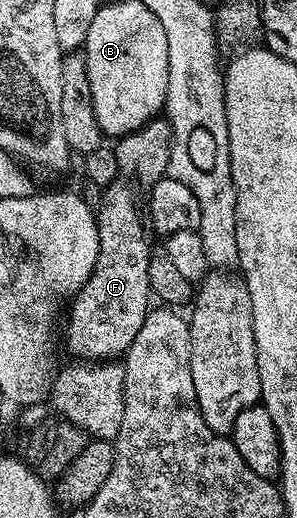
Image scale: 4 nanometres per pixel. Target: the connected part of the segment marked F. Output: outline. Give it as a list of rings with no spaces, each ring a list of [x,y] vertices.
[[[155,117],[142,129],[115,140],[116,179],[99,192],[100,207],[95,208],[98,261],[66,311],[68,347],[77,360],[112,361],[123,356],[146,321],[150,310],[150,246],[142,208],[153,185],[167,176],[171,148],[172,127],[164,117]]]

